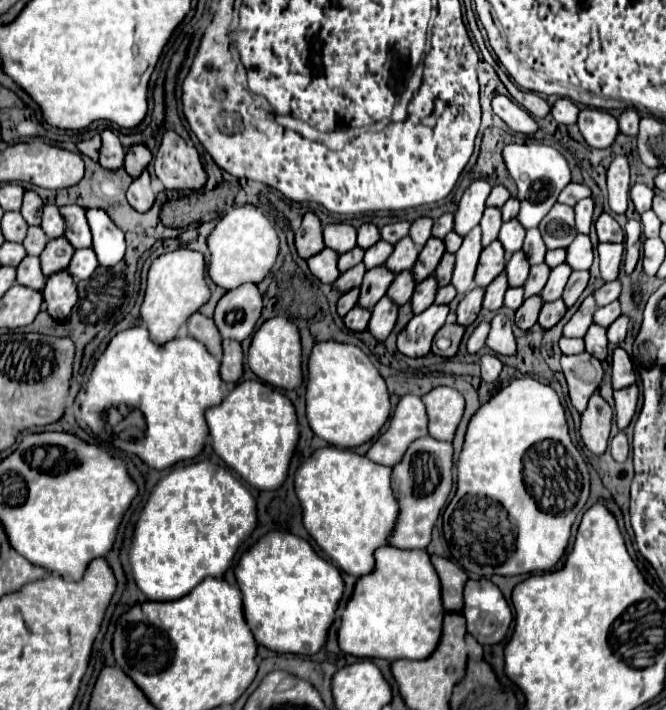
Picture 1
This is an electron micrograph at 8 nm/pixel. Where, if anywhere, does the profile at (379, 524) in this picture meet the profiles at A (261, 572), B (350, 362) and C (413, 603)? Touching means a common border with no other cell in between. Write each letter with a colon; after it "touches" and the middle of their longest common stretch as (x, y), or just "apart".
A: touches (334, 564)
B: touches (340, 447)
C: touches (374, 561)

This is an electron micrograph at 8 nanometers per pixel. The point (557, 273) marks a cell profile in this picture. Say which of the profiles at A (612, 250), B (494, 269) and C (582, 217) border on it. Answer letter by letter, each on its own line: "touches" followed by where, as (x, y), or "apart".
A: apart
B: apart
C: apart

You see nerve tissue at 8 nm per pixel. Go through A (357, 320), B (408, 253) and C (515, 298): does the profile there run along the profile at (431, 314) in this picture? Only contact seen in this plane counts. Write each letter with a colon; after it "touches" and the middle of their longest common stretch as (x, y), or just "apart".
A: apart
B: apart
C: apart

